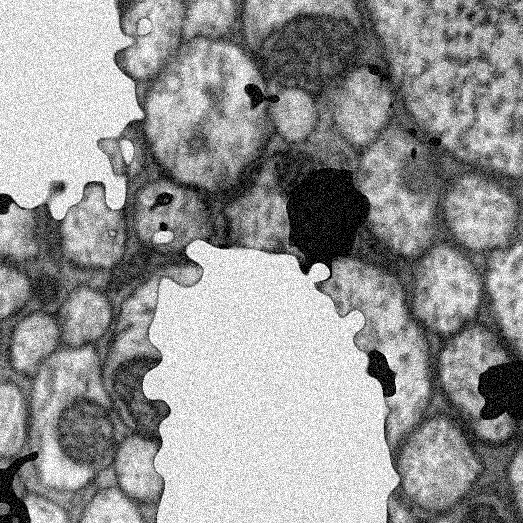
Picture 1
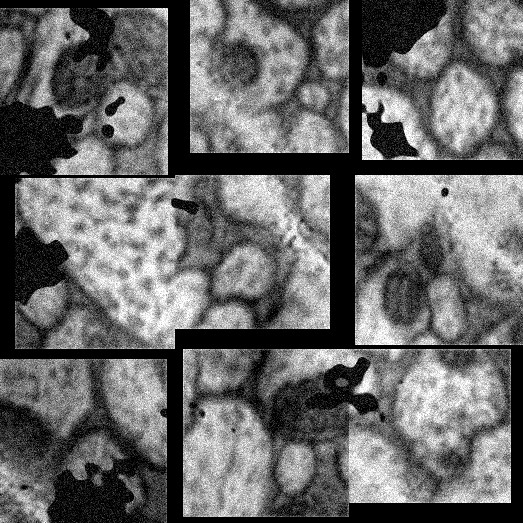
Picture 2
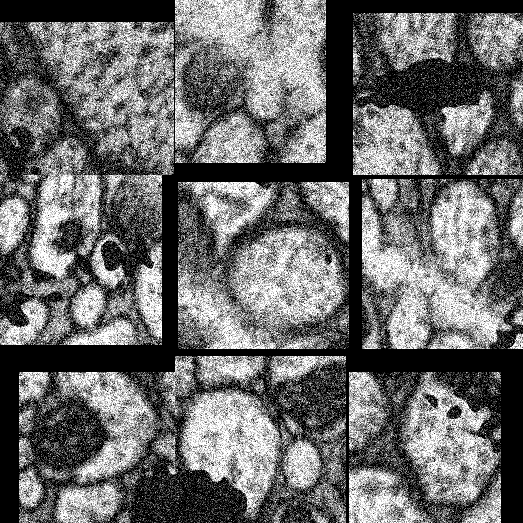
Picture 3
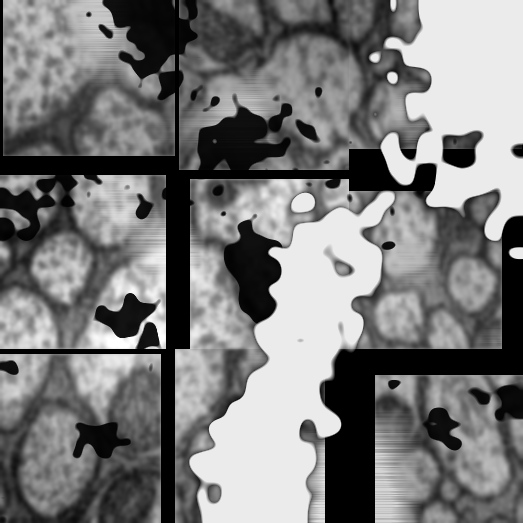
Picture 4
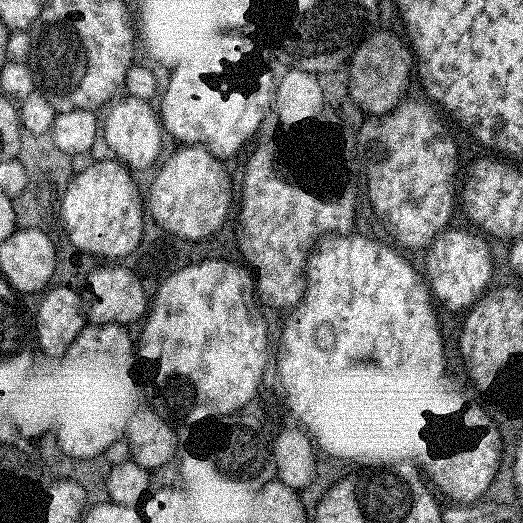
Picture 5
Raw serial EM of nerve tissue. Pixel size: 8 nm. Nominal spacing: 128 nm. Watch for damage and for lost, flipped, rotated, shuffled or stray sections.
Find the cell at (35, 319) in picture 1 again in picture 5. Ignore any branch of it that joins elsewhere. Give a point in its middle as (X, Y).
(60, 315)

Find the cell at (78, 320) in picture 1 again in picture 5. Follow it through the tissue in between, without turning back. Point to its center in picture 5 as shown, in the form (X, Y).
(111, 294)

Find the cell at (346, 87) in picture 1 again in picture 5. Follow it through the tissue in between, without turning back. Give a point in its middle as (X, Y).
(379, 68)

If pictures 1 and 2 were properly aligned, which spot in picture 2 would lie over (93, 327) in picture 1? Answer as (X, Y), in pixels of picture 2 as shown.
(243, 290)

